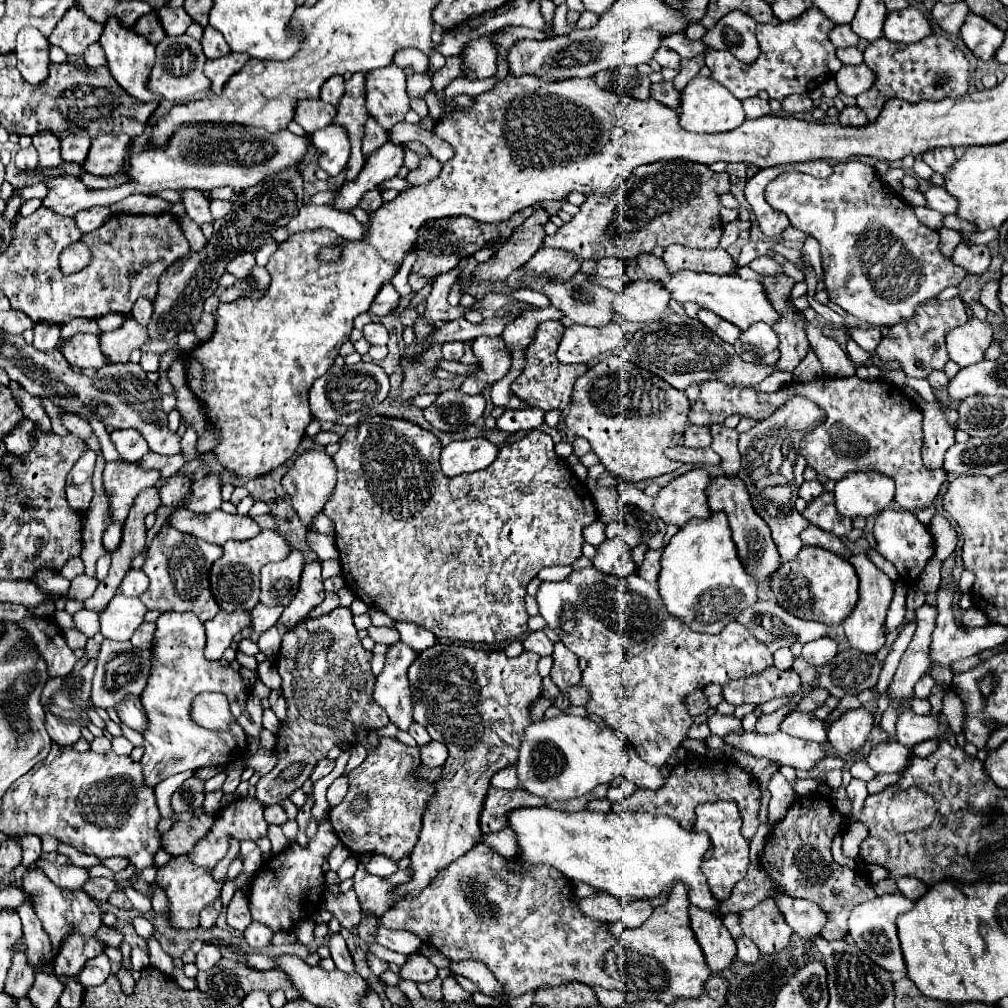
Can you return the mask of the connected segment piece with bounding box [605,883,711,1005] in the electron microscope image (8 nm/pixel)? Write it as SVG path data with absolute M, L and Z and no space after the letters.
M677 883L669 899L655 907L651 917L635 929L625 929L617 945L605 953L605 971L621 981L639 999L657 999L671 1005L677 997L699 997L703 983L711 975L699 943L689 927L689 899L683 883Z

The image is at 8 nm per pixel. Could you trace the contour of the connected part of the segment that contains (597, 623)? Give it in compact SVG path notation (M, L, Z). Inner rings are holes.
M593 565L575 569L563 581L541 583L537 591L537 603L541 617L559 635L559 639L577 657L587 659L587 667L583 669L581 677L581 687L585 687L591 697L585 705L587 713L601 717L609 727L623 733L639 757L655 767L667 763L671 753L687 737L687 731L693 725L693 719L685 709L687 693L709 683L723 685L743 679L773 665L773 655L769 649L735 621L717 635L693 633L685 623L665 611L657 593L657 583L647 583L635 573L625 579L617 579L615 575L601 575L601 571L597 571Z

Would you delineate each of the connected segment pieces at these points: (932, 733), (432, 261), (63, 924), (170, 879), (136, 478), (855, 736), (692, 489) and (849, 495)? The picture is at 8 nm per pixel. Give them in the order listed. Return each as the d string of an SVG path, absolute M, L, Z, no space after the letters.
M936 690L934 694L934 706L931 715L919 717L913 713L913 709L903 709L897 717L897 741L905 747L913 747L921 741L927 739L937 739L939 737L938 715L942 709L943 693Z
M525 207L525 211L517 211L517 215L511 215L505 223L495 223L495 225L477 223L475 219L465 219L465 217L433 219L433 223L425 223L425 227L421 227L421 231L417 231L417 261L415 261L413 273L423 275L423 277L447 273L461 259L471 257L475 251L479 251L481 247L485 247L493 239L507 239L513 233L513 229L519 227L533 213L535 213L533 207Z
M37 865L27 867L27 871L23 873L21 879L23 891L27 893L29 903L33 905L33 909L37 911L37 917L43 923L43 929L51 935L51 945L53 945L53 953L57 953L61 939L69 933L81 933L81 935L95 935L95 931L101 927L101 917L103 911L97 905L97 901L93 897L89 897L89 893L85 893L83 889L79 891L69 891L69 889L59 889L53 885L51 879L47 879L45 871L41 871Z
M189 855L171 857L169 863L159 867L155 881L165 889L167 897L171 901L171 913L169 913L171 925L181 927L181 929L197 927L199 925L199 911L205 905L211 905L219 897L221 887L225 885L225 881L215 881L211 871L201 871L201 867L197 867L197 863L189 861Z
M109 461L103 469L103 481L107 483L113 521L123 523L139 491L157 485L159 479L161 475L157 469L145 469L139 463Z
M853 709L839 717L829 727L829 743L837 749L839 755L857 751L865 745L873 727L873 713L867 709Z
M691 469L685 475L673 479L655 497L655 511L665 523L683 527L689 519L707 519L711 515L705 489L711 477L705 469Z
M851 471L835 485L835 507L847 517L869 517L883 511L895 495L895 483L879 471Z

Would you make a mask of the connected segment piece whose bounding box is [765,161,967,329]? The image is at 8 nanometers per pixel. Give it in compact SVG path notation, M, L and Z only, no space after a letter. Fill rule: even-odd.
M859 161L837 163L829 179L815 179L803 173L781 173L765 189L765 199L773 209L783 211L795 229L807 231L819 241L825 269L823 283L829 301L871 327L893 327L905 319L913 319L917 307L925 299L937 297L945 287L959 285L967 275L961 267L953 265L939 253L939 233L919 223L911 207L901 203L901 199L881 183L871 165Z

